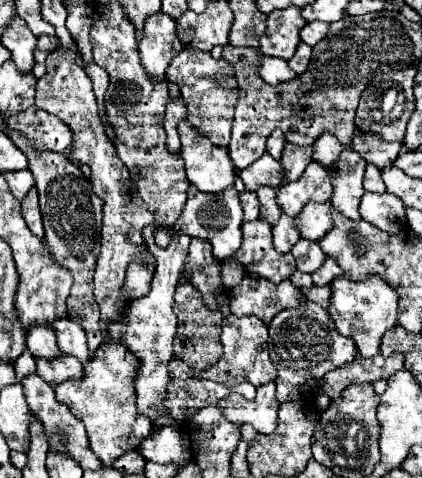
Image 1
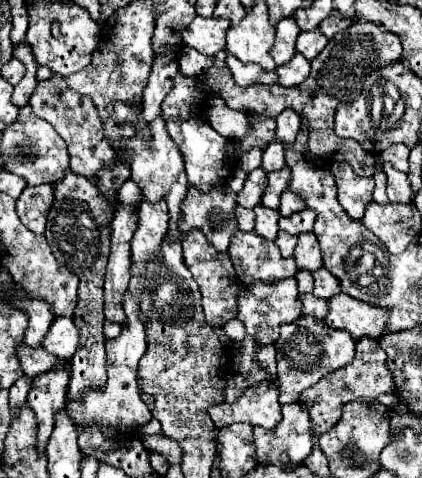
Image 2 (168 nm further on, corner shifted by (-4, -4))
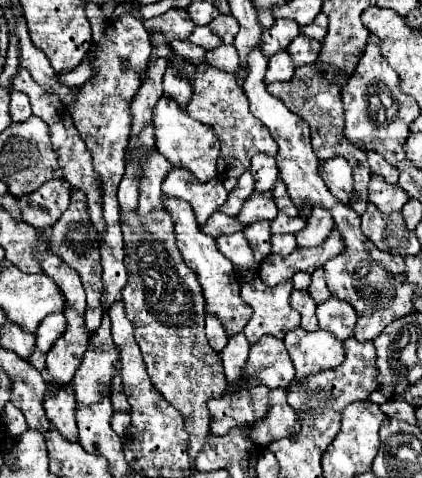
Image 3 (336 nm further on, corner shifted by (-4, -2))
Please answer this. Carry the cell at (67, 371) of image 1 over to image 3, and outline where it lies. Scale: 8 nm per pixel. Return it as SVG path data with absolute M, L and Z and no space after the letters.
M7 321L1 329L1 345L13 353L17 353L21 359L29 361L31 351L35 351L35 335L21 331L19 325Z

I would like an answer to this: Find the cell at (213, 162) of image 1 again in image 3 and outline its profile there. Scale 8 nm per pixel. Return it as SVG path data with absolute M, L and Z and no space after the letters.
M161 97L159 103L155 105L153 123L155 123L157 149L161 151L161 155L167 157L169 163L173 163L173 167L183 167L191 171L199 183L207 183L209 179L217 177L217 157L219 157L221 145L215 133L211 131L211 127L191 119L169 97Z

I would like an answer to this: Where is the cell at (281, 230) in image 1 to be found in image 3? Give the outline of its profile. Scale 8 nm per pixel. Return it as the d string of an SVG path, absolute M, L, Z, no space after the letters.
M273 235L273 239L271 239L271 251L273 253L277 253L281 257L287 257L295 249L297 249L295 235Z

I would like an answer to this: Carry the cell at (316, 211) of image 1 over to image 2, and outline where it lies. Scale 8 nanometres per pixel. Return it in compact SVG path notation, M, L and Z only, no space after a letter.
M303 209L291 217L281 217L279 229L289 233L289 235L299 235L305 231L313 231L313 223L315 223L315 211Z

